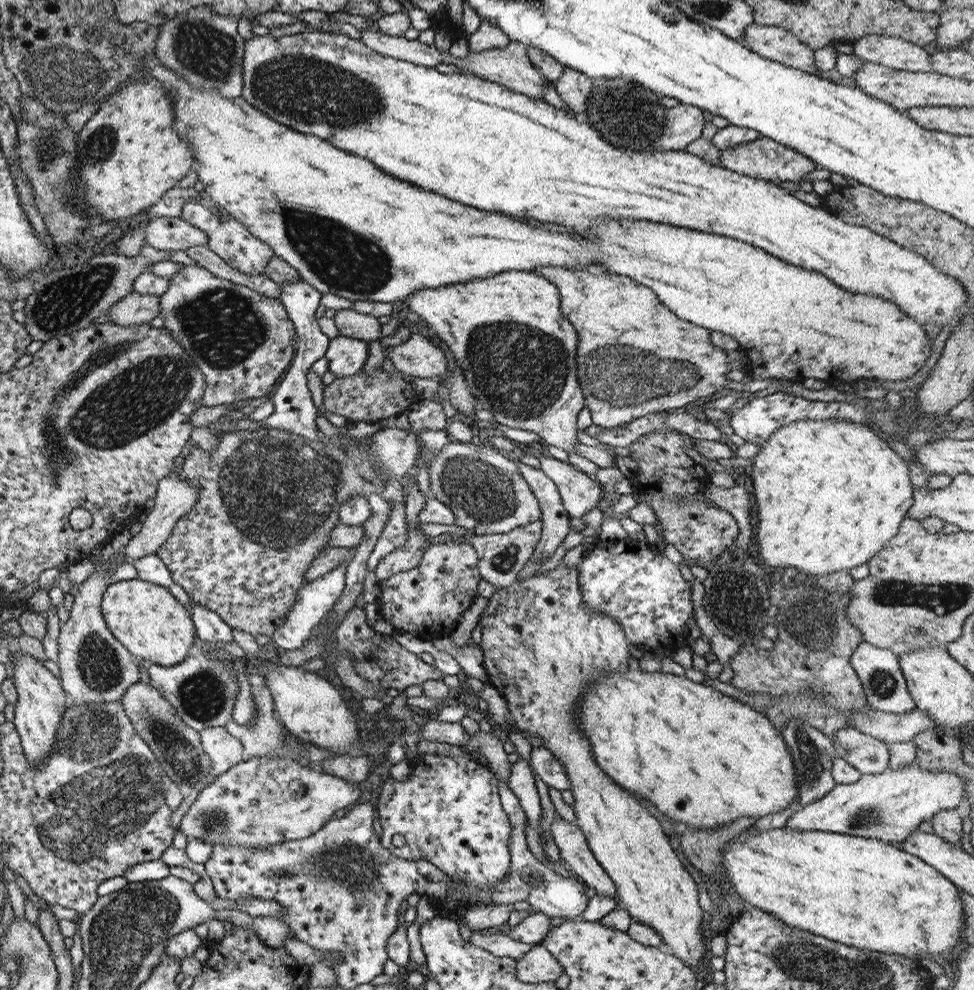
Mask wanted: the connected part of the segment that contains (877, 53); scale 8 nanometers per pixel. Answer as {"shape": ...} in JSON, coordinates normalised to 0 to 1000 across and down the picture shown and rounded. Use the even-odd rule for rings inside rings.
{"shape":[[[889,35],[876,43],[876,54],[891,63],[932,73],[957,72],[955,55],[930,38]]]}

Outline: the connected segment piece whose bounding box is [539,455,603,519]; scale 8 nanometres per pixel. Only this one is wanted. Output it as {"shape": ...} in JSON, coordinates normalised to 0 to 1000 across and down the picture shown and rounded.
{"shape":[[[554,460],[554,474],[571,488],[579,513],[589,523],[598,523],[608,513],[617,512],[619,490],[610,483],[565,460]]]}

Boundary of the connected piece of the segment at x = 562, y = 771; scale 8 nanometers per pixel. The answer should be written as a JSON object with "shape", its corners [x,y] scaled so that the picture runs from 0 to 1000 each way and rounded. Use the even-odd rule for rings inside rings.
{"shape":[[[546,756],[545,773],[563,793],[573,799],[586,798],[585,787],[581,781],[581,775],[573,765],[569,765],[567,759],[561,756]]]}

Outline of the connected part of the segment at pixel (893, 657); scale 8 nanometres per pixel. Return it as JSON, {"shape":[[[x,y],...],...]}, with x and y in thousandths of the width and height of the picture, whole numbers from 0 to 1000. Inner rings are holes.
{"shape":[[[885,647],[874,664],[874,673],[884,688],[892,715],[917,721],[928,721],[940,714],[923,673],[923,663],[911,655]]]}

